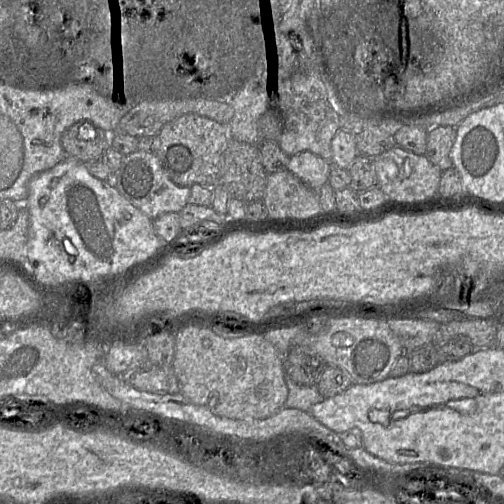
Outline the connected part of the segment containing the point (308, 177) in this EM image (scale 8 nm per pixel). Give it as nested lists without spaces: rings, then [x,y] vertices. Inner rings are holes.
[[[303,151],[290,156],[287,170],[296,175],[314,191],[328,183],[331,162],[322,159],[310,151]]]

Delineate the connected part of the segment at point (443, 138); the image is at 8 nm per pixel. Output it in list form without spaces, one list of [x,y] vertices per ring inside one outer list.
[[[438,126],[428,131],[426,157],[444,171],[453,167],[451,149],[456,139],[456,127]]]

